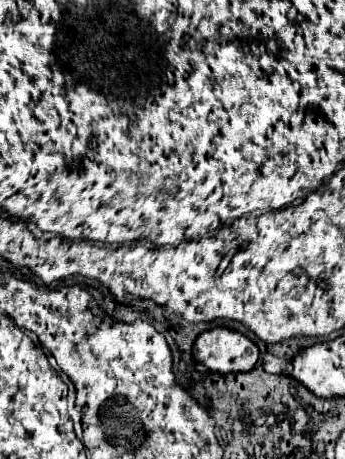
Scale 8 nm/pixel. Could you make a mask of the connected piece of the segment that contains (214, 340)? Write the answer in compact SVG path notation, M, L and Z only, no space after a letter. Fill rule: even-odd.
M213 328L197 336L193 344L195 364L203 364L217 374L249 372L255 368L259 348L243 334L229 328Z

